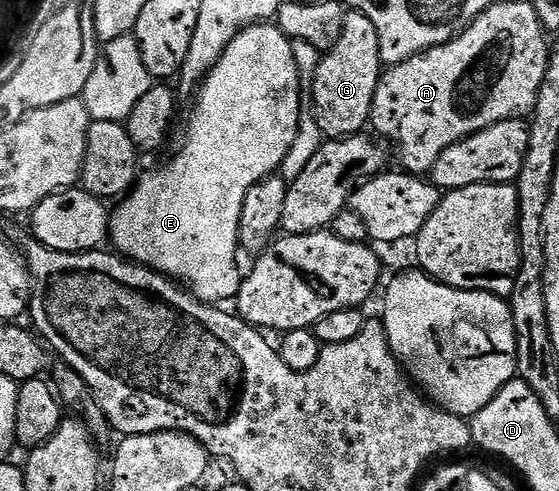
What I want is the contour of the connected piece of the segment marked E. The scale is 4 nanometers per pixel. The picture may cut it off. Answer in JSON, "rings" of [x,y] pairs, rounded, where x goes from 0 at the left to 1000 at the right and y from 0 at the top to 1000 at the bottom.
{"rings":[[[483,43],[438,55],[408,100],[401,100],[394,124],[386,124],[354,179],[340,261],[318,316],[308,318],[284,348],[268,348],[263,356],[259,350],[206,420],[213,422],[202,424],[193,479],[213,503],[206,505],[227,530],[327,578],[340,576],[333,578],[340,599],[363,617],[397,621],[403,609],[417,611],[436,566],[436,552],[426,546],[429,426],[436,426],[444,385],[467,365],[485,363],[503,342],[508,320],[515,320],[540,236],[542,183],[522,108],[522,81]]]}

